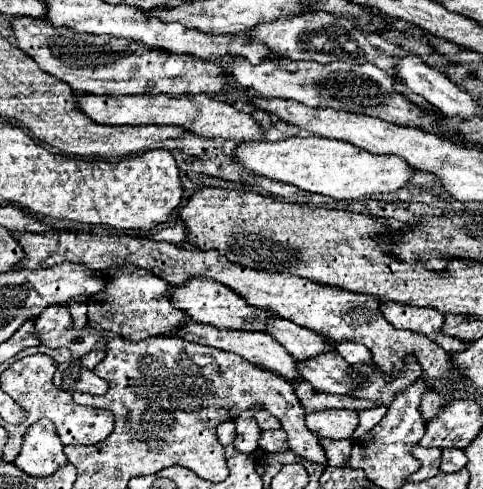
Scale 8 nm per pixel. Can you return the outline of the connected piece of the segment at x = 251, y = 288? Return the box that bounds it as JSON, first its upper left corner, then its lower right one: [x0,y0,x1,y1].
[17,232,451,380]

